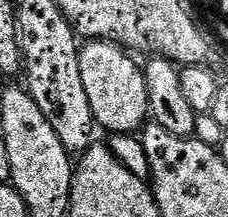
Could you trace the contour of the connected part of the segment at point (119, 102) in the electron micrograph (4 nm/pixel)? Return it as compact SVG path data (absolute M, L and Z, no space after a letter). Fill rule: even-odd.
M93 39L86 45L89 46L80 50L81 71L83 88L87 91L87 103L90 104L94 122L109 129L110 134L136 134L150 116L142 66L136 65L122 46L108 39Z

